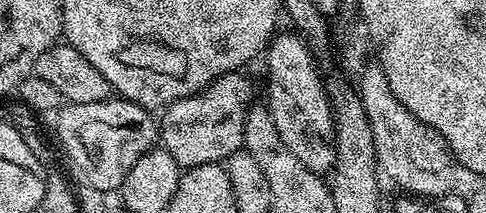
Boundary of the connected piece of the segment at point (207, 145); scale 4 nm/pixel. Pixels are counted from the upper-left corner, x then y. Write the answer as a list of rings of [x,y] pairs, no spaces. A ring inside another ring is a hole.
[[[240,72],[223,74],[216,78],[204,90],[199,90],[194,96],[186,96],[174,104],[165,106],[158,118],[158,142],[163,150],[170,152],[174,160],[182,168],[201,166],[211,162],[223,163],[231,154],[241,153],[244,144],[244,115],[249,106],[253,105],[252,82]]]

